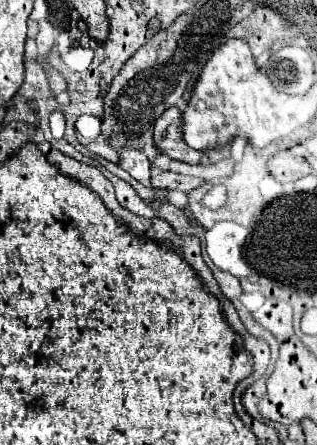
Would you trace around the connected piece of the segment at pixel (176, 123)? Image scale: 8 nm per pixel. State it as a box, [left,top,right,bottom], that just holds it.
[154,107,202,165]

